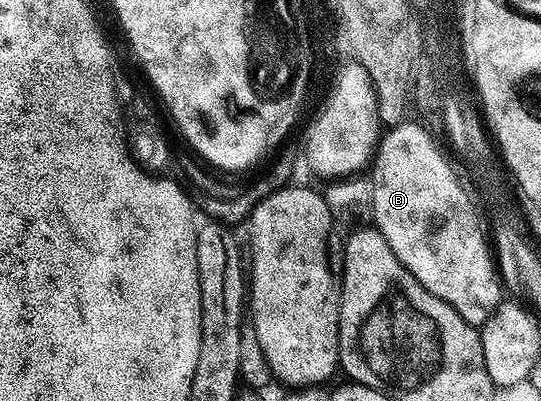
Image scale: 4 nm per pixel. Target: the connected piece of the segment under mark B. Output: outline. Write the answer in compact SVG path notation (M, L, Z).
M405 120L400 126L384 131L371 163L371 177L374 182L371 222L383 236L383 240L391 244L391 252L399 256L399 260L417 283L451 308L455 308L455 312L459 312L463 320L480 328L492 316L503 298L503 282L491 253L491 242L486 235L477 234L477 222L473 222L473 214L469 214L470 201L461 186L454 163L447 157L438 139L433 139L434 135L424 125L414 122Z

